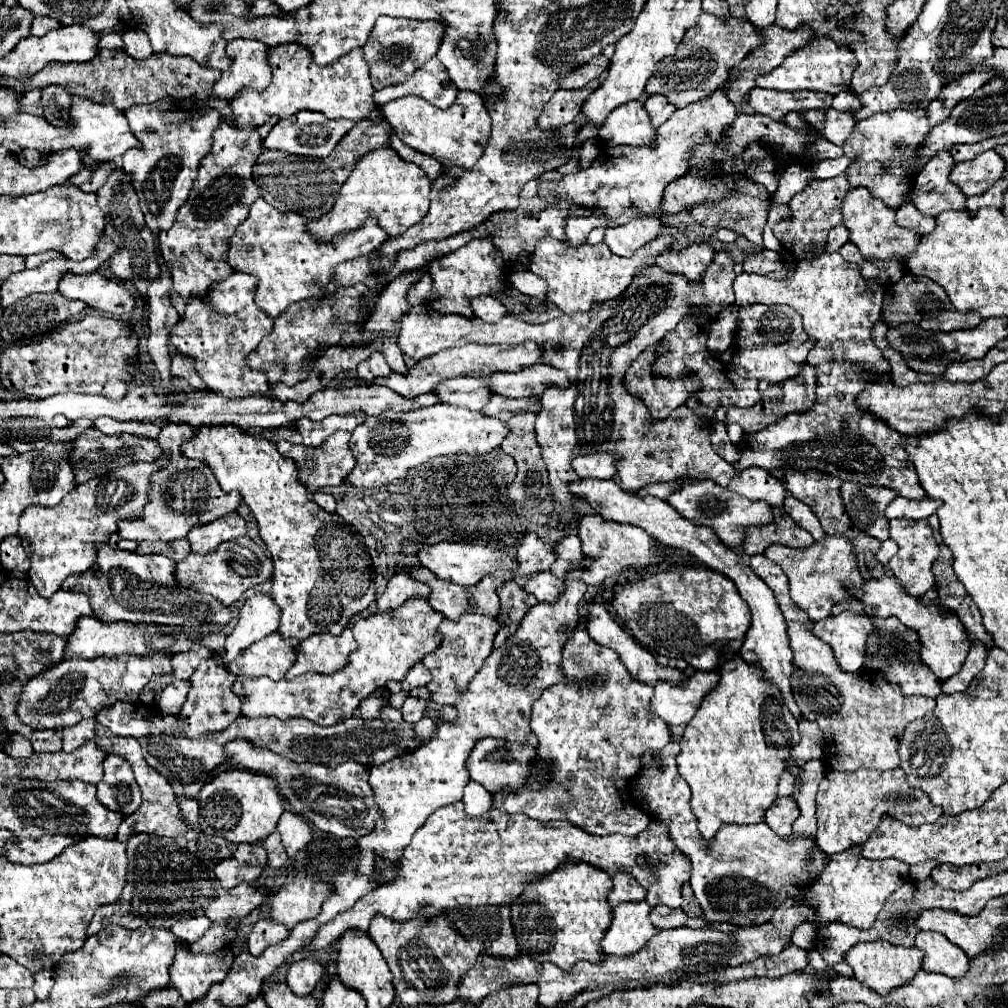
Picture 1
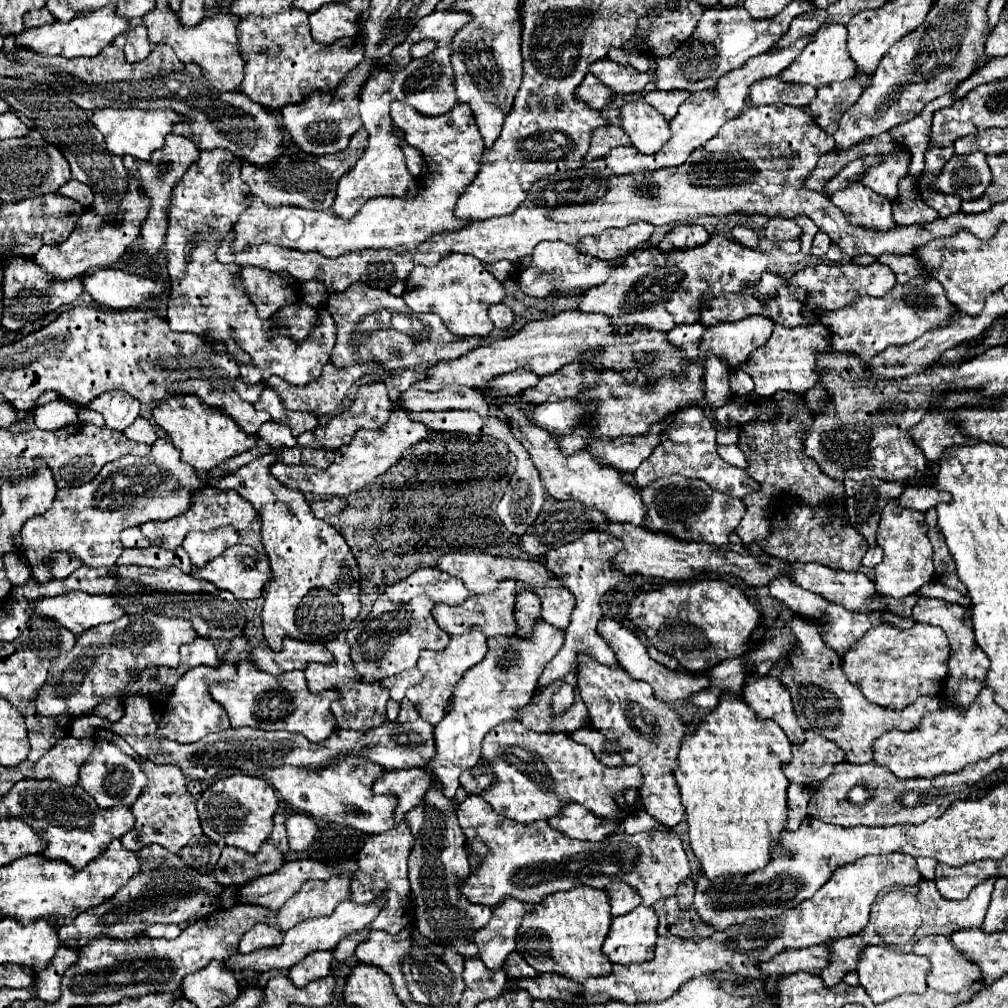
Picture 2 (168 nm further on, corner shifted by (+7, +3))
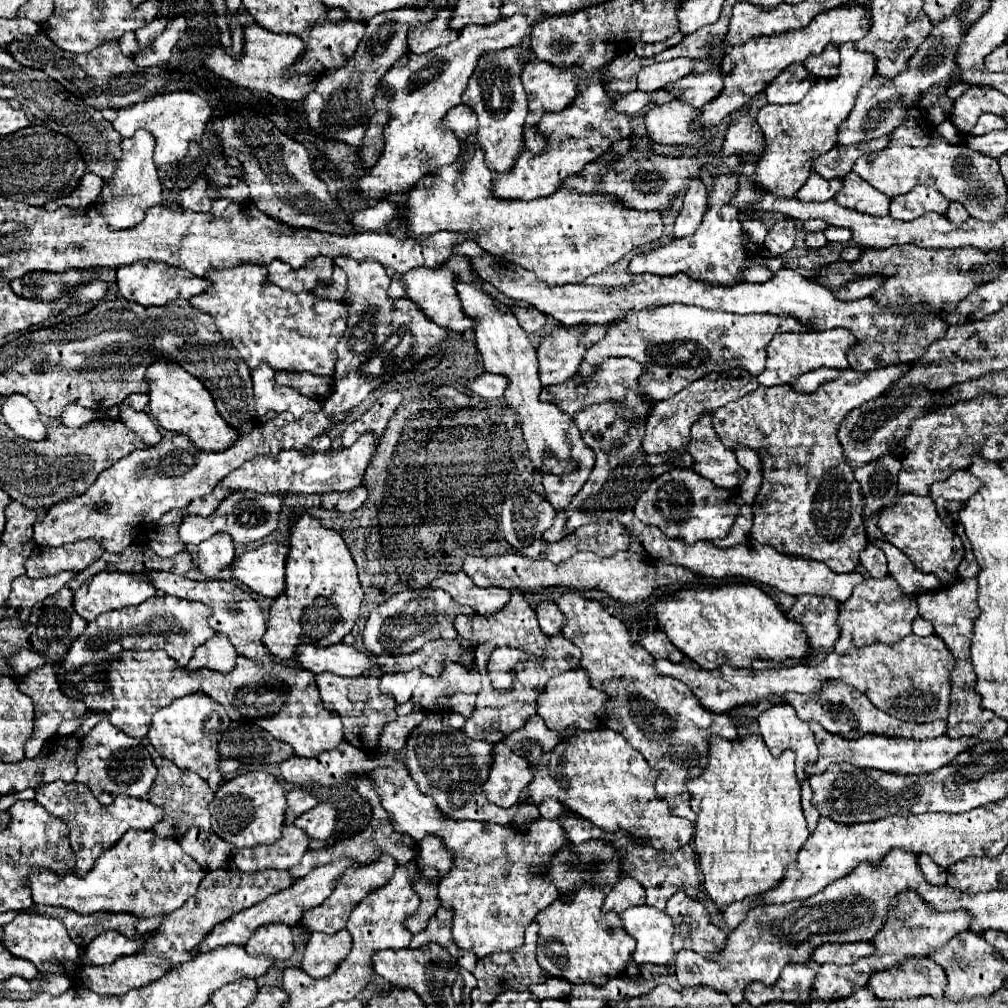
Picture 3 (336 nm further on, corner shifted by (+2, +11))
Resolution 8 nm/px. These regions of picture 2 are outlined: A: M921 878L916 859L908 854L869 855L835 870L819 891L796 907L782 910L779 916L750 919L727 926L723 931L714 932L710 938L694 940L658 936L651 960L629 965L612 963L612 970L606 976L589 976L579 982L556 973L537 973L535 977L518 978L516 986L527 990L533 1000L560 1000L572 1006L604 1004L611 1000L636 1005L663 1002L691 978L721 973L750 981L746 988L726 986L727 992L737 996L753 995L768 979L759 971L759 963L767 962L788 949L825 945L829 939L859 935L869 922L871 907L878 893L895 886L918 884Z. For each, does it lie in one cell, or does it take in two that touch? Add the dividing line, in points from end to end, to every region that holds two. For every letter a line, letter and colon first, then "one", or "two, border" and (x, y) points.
A: one

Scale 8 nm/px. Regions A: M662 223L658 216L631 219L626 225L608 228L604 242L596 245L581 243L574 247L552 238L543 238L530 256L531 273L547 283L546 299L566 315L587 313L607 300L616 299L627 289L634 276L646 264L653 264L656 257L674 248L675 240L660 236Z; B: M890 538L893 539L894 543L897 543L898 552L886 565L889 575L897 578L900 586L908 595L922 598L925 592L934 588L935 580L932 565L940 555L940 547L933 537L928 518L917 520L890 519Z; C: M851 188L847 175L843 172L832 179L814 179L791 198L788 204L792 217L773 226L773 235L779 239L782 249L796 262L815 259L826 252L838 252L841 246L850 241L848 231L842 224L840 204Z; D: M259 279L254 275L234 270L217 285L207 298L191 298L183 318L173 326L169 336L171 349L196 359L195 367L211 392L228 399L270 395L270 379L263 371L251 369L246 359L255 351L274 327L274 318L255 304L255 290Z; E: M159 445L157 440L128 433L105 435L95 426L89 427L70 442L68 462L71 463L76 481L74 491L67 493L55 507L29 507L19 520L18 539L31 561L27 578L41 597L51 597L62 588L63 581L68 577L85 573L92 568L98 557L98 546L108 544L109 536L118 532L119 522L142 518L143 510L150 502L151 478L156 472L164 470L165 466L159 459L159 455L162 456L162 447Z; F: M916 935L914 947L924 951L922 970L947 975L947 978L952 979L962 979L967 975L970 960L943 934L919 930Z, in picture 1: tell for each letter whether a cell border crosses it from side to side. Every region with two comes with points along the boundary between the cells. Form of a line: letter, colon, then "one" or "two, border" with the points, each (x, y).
A: two, border (659, 236), (657, 235), (638, 248), (630, 256), (614, 254), (604, 242)
B: one
C: two, border (841, 224), (837, 224), (827, 233), (825, 241), (826, 251)
D: one
E: two, border (158, 459), (131, 462), (127, 465), (118, 466), (107, 474), (95, 476), (76, 485)
F: one

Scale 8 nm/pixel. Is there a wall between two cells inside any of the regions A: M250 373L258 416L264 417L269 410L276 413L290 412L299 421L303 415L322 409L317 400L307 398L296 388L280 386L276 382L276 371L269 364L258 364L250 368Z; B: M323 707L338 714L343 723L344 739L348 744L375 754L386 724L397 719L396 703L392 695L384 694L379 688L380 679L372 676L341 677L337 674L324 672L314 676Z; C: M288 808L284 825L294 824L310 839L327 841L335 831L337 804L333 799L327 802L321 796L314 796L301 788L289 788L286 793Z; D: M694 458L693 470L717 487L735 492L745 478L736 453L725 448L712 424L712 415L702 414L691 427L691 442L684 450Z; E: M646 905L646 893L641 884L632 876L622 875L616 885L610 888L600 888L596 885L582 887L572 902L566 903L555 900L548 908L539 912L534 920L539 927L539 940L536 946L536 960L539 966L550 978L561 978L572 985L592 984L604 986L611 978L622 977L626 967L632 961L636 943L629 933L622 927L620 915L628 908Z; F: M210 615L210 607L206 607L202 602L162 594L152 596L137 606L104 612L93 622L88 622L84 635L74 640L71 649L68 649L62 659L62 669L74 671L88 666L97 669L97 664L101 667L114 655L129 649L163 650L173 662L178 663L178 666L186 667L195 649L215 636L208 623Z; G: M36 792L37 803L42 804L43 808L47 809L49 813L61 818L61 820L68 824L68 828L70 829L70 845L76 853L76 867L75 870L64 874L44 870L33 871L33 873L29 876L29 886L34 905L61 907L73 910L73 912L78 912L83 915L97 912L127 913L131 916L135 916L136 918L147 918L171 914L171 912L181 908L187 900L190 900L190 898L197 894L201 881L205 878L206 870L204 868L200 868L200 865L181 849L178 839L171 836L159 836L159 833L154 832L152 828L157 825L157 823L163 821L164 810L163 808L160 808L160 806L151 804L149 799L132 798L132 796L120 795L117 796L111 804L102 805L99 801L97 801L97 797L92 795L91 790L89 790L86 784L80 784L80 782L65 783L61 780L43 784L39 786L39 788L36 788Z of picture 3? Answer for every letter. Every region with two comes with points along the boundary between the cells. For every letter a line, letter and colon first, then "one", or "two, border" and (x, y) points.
A: one
B: one
C: two, border (323, 800), (304, 811), (294, 823)
D: one
E: two, border (607, 890), (601, 908), (606, 911), (614, 911), (619, 915)
F: one
G: two, border (151, 829), (129, 829), (94, 861), (83, 876), (77, 875), (75, 870)

